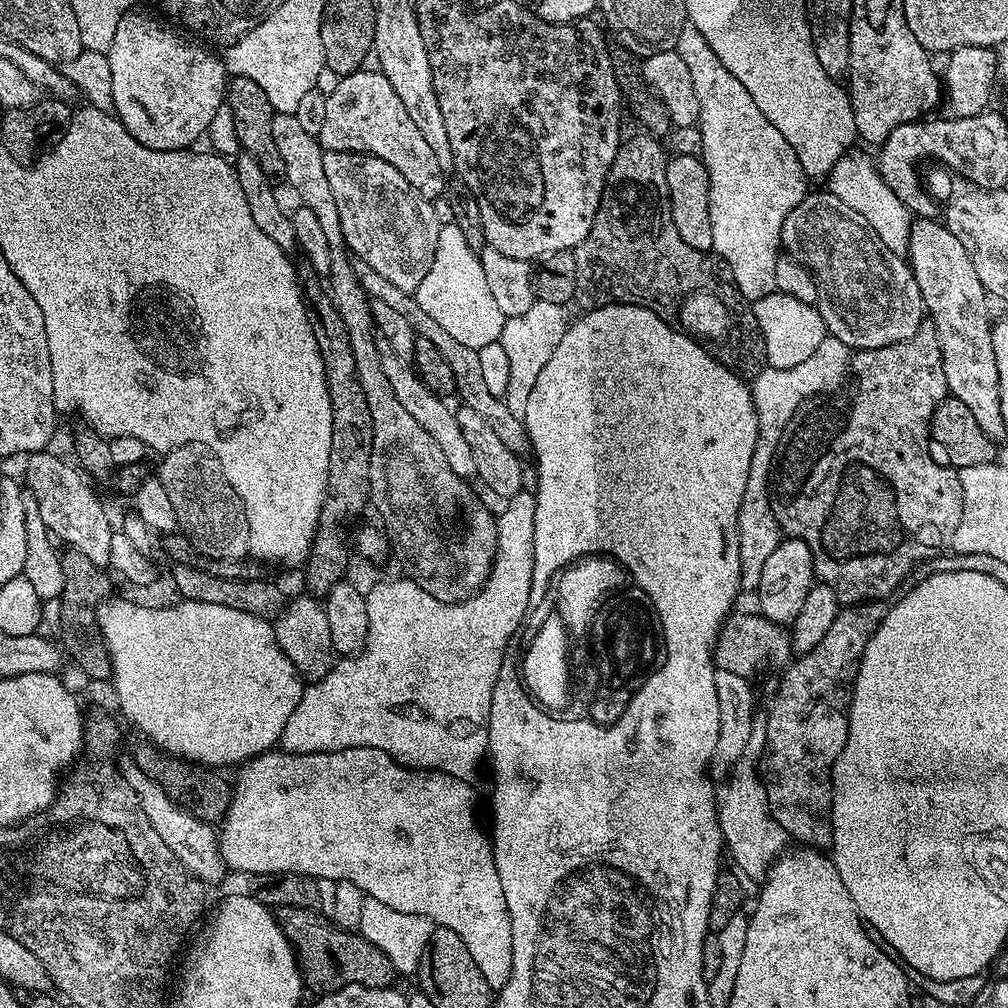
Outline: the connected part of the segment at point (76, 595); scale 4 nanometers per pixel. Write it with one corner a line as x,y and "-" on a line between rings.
75,550
65,551
60,561
62,562
62,594
58,597
61,636
59,639
62,641
63,651
67,655
68,652
72,655
71,663
75,667
86,670
89,681
111,681
112,663
108,648
104,645
104,636
96,621
96,608
113,595
113,577
101,565
90,562
86,554

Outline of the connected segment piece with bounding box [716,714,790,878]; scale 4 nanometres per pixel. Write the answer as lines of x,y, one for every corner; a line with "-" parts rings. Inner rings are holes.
757,714
752,717
750,726
750,742
742,754
735,768
732,769
727,780
718,788
719,800
716,804
716,813
720,819
720,833
724,839
724,848
732,855
737,869
744,868
743,875
763,877
772,867
773,860
789,847
790,838
778,826
772,817
772,811
766,798
764,781
760,779
757,769
764,759
766,746
766,719
-
788,844
788,845
787,845
-
740,867
740,868
739,868

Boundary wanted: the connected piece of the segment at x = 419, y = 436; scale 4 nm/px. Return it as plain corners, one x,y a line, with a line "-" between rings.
287,112
273,115
272,129
278,155
286,165
284,180
296,191
300,199
297,201
318,217
330,246
330,274
326,284
338,314
342,314
342,322
346,322
358,382
362,382
362,394
366,394
366,402
370,405
370,422
374,422
370,450
371,507
376,507
391,555
396,555
404,563
408,571
405,573
415,580
418,587
426,590
426,594
438,598
438,602
459,604
475,596
491,574
496,552
497,517
472,493
468,485
471,483
446,466
446,458
442,458
442,450
438,450
434,438
430,438
430,434
414,422
402,402
394,398
394,389
382,371
382,348
376,345
378,331
372,316
373,301
352,269
342,218
338,216
338,202
334,202
334,193
322,166
325,151
320,147
319,139
306,134
298,118

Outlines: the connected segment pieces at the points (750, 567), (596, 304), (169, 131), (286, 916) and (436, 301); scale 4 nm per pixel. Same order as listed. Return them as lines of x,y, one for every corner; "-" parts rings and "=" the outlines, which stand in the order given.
824,335
822,342
798,366
789,369
763,368
757,376
751,377
752,401
758,414
758,442
754,446
754,458
750,458
750,478
746,478
746,494
738,510
738,546
740,547
740,587
754,590
760,581
762,566
778,547
782,533
768,497
768,477
772,461
776,459
776,447
780,444
786,426
797,412
813,398
820,398
823,392
832,392
845,383
844,375
850,372
850,350
836,336
=
630,158
626,162
626,168
622,170
613,164
610,166
600,195
594,226
590,226
590,234
586,234
583,242
574,249
578,266
575,303
580,303
581,309
584,310
604,308
607,304
642,306
665,318
675,317
679,313
680,303
684,301
684,297
692,292
712,292
729,306
741,303
742,297
734,284
734,274
730,274
726,262
712,252
694,250
686,246
686,242
682,242
678,230
674,227
674,218
670,214
666,170
660,168
652,170
650,174
648,166
646,170
644,166
646,164
642,164
642,170
636,170
636,174
630,172
630,168
634,168
630,164
=
133,10
125,12
122,22
118,22
114,42
106,53
110,62
110,82
114,86
114,116
124,123
121,124
123,131
129,132
141,148
180,154
193,147
191,144
215,122
220,108
222,112
225,107
226,69
223,59
207,52
199,39
189,38
183,31
175,32
171,23
165,22
159,15
156,16
=
282,906
274,912
282,934
286,934
296,952
300,975
303,976
304,987
309,993
333,992
335,988
344,988
347,984
367,988
393,987
392,979
397,979
397,970
378,946
360,935
359,931
337,928
331,918
319,914
315,908
303,909
302,906
=
441,223
438,246
434,250
434,266
430,266
426,278
418,282
414,295
418,306
422,306
430,318
435,318
456,341
463,342
465,346
478,349
500,339
506,317
494,303
479,255
470,250
456,224

